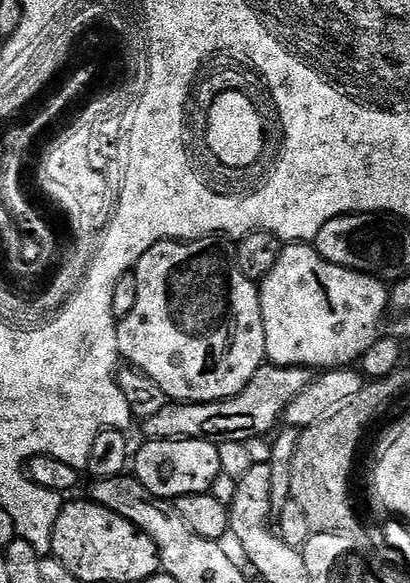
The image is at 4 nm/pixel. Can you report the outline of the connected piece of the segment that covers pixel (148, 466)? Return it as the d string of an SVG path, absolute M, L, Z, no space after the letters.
M147 440L133 452L133 474L154 496L174 501L176 496L209 492L213 482L222 473L219 444L209 440Z

